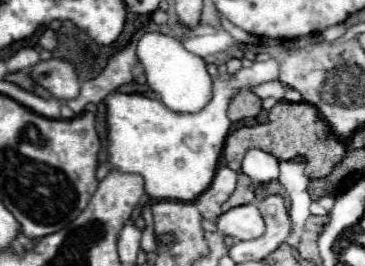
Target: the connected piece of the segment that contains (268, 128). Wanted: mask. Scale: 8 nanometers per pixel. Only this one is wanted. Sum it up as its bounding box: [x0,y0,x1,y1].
[226,101,346,179]

